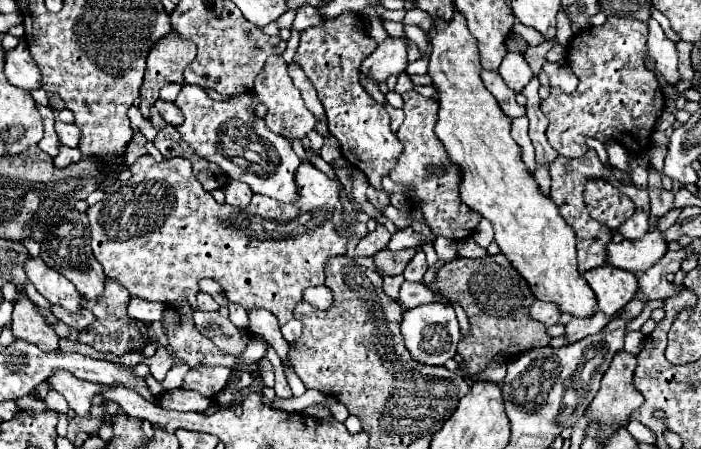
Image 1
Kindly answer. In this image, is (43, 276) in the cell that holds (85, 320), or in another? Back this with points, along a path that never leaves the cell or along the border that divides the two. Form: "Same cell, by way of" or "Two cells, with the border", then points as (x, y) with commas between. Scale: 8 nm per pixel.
Two cells, with the border (52, 304), (60, 305), (61, 307), (67, 309), (67, 311), (72, 311), (73, 313), (77, 313), (77, 311), (80, 311), (82, 308)

